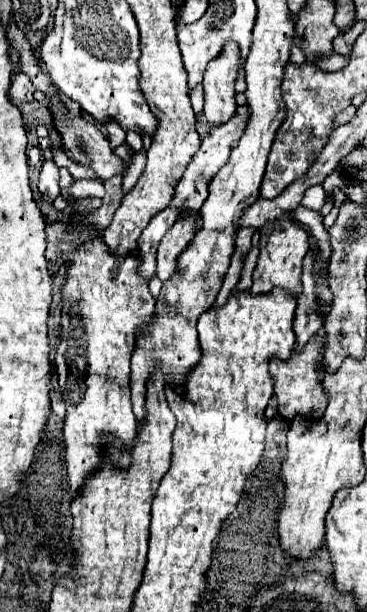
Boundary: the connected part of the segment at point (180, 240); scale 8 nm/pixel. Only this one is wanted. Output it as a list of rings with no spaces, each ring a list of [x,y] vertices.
[[[191,211],[189,217],[179,219],[163,237],[157,251],[157,277],[161,283],[165,283],[173,273],[179,269],[177,259],[183,249],[191,243],[191,237],[195,235],[195,211]]]

